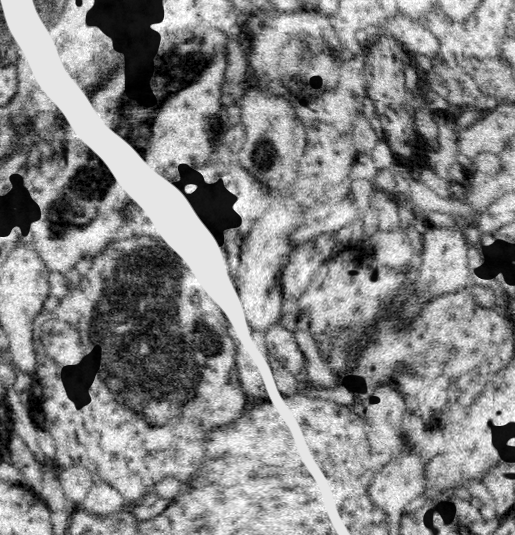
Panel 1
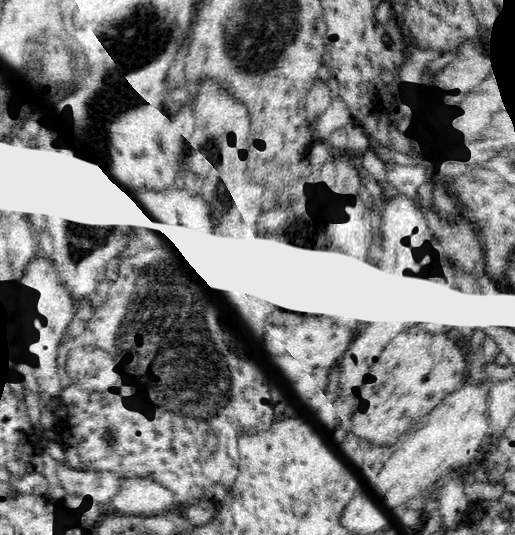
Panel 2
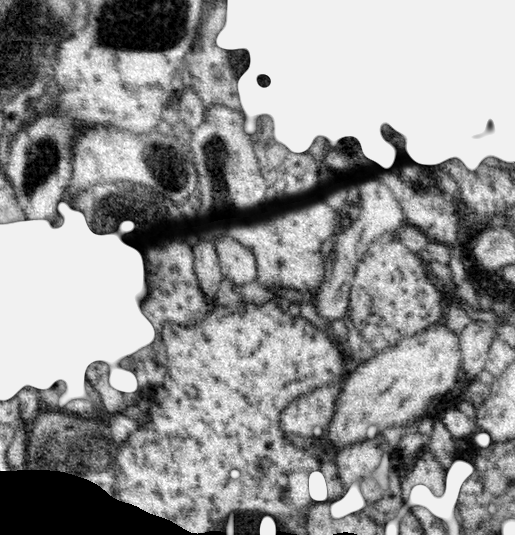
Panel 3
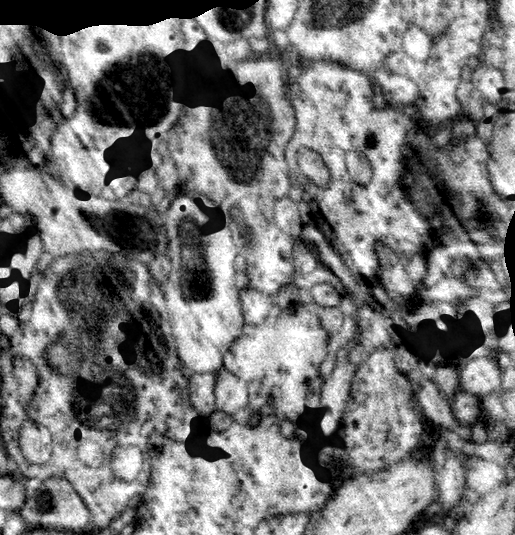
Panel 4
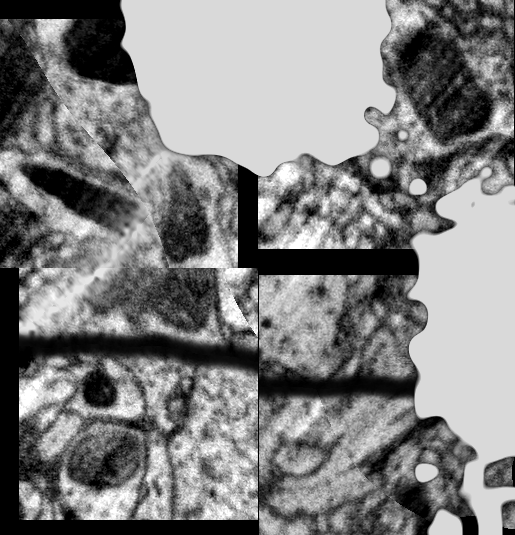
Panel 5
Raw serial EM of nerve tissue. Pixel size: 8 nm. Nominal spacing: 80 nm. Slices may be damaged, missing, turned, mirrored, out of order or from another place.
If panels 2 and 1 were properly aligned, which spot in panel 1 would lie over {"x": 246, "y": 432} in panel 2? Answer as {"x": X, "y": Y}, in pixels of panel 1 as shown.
{"x": 206, "y": 419}

